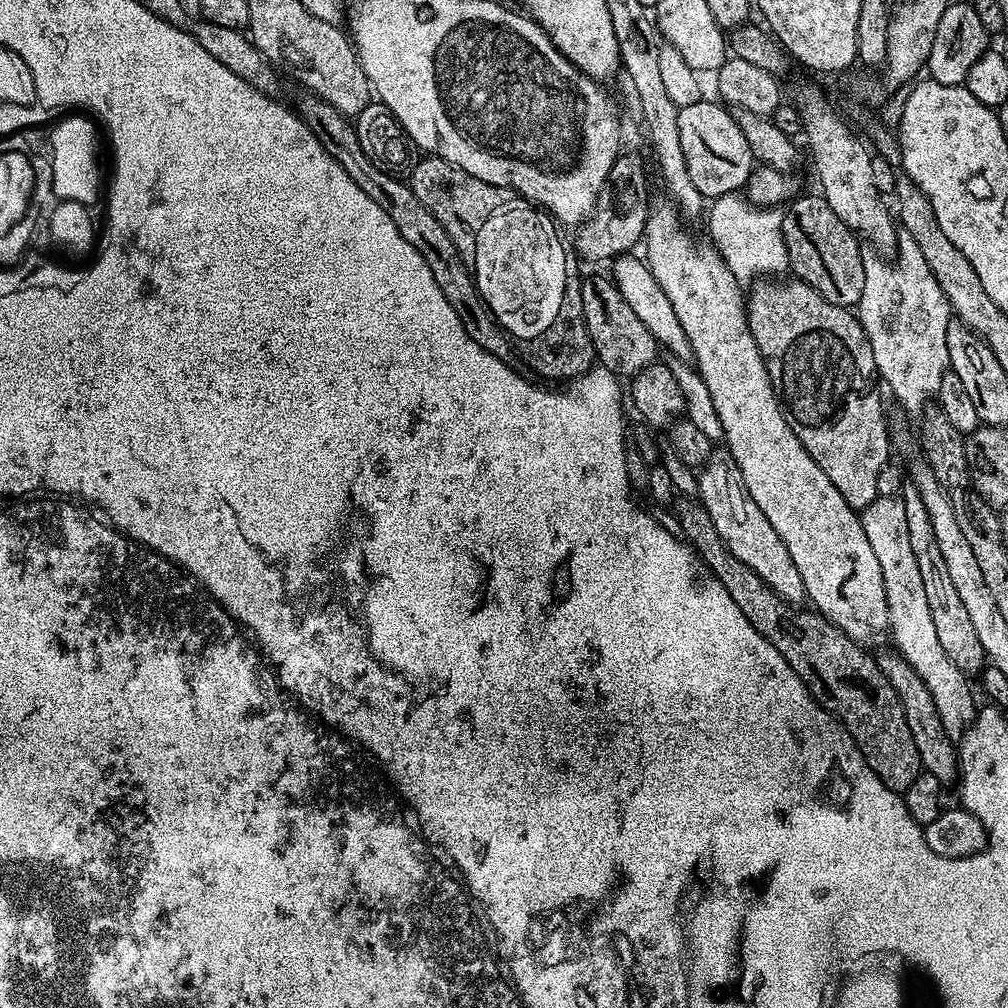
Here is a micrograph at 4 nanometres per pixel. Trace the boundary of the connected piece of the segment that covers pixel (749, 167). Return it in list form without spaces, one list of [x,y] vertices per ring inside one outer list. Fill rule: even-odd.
[[[701,98],[693,105],[681,107],[678,114],[678,135],[682,142],[682,155],[686,158],[686,171],[694,181],[694,186],[698,186],[698,190],[706,198],[739,193],[747,185],[754,171],[754,159],[742,129],[732,117],[731,111],[723,103],[713,100]]]

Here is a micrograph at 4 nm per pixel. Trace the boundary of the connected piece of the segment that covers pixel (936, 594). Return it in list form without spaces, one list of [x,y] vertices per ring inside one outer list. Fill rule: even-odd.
[[[908,482],[905,483],[904,492],[902,491],[902,499],[906,506],[906,527],[910,530],[910,547],[918,562],[918,570],[922,574],[922,586],[926,590],[926,602],[930,605],[930,618],[934,622],[938,642],[942,650],[946,650],[946,658],[950,658],[950,662],[954,662],[958,670],[962,670],[965,674],[979,674],[986,667],[982,642],[954,587],[954,581],[950,578],[946,561],[942,558],[934,535],[933,525],[930,523],[930,514],[926,511],[925,503],[922,502],[922,494],[918,494],[918,490],[911,482]]]

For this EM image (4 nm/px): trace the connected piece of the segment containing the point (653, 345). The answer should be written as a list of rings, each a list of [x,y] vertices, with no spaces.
[[[607,275],[594,277],[592,288],[585,287],[583,296],[584,311],[590,314],[587,317],[587,326],[592,331],[592,345],[599,367],[610,370],[618,378],[631,378],[642,369],[657,363],[658,345],[654,334],[650,334],[650,330],[646,330],[644,323],[634,315],[634,310],[630,310],[626,298],[622,298],[622,294]]]

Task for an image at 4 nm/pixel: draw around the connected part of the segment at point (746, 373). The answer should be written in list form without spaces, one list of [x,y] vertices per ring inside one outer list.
[[[667,203],[651,205],[644,227],[643,255],[648,269],[654,278],[658,278],[658,286],[662,286],[666,298],[670,298],[670,306],[674,306],[674,314],[678,314],[678,323],[682,330],[686,330],[686,338],[690,338],[694,367],[710,390],[711,401],[722,422],[723,443],[728,443],[728,455],[734,458],[746,482],[746,490],[750,490],[750,498],[758,502],[762,514],[766,514],[770,526],[774,526],[778,538],[782,538],[786,550],[790,550],[790,558],[794,558],[794,566],[798,566],[798,574],[802,574],[805,597],[810,604],[812,600],[811,607],[838,626],[838,630],[845,632],[851,640],[868,642],[864,640],[872,640],[883,632],[885,635],[889,626],[882,566],[878,566],[874,546],[870,546],[866,530],[862,530],[857,509],[851,508],[846,498],[838,494],[834,482],[822,474],[822,466],[806,454],[806,446],[802,446],[794,430],[790,430],[780,398],[762,362],[762,354],[754,342],[754,334],[750,334],[746,298],[742,286],[734,274],[730,274],[730,266],[726,266],[722,254],[718,254],[707,239],[695,240],[684,229],[685,221],[680,209],[675,203]]]

